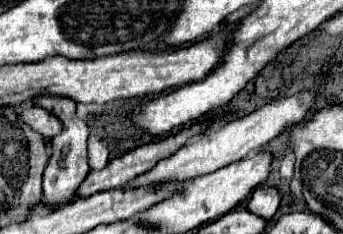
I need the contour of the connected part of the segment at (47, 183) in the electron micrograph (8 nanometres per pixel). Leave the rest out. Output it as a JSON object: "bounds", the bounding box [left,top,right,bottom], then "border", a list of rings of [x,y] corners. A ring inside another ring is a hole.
{"bounds":[34,95,90,209],"border":[[[42,95],[38,99],[34,99],[36,105],[44,107],[46,111],[50,111],[52,115],[56,115],[62,123],[62,131],[58,135],[52,137],[52,155],[50,161],[44,169],[44,203],[46,209],[56,209],[64,203],[70,203],[76,199],[74,191],[78,189],[78,185],[82,183],[82,179],[86,179],[90,167],[88,167],[88,155],[86,155],[86,141],[88,141],[88,125],[84,121],[78,121],[76,117],[76,103],[70,99],[62,99],[62,97],[52,97],[52,95]]]}

